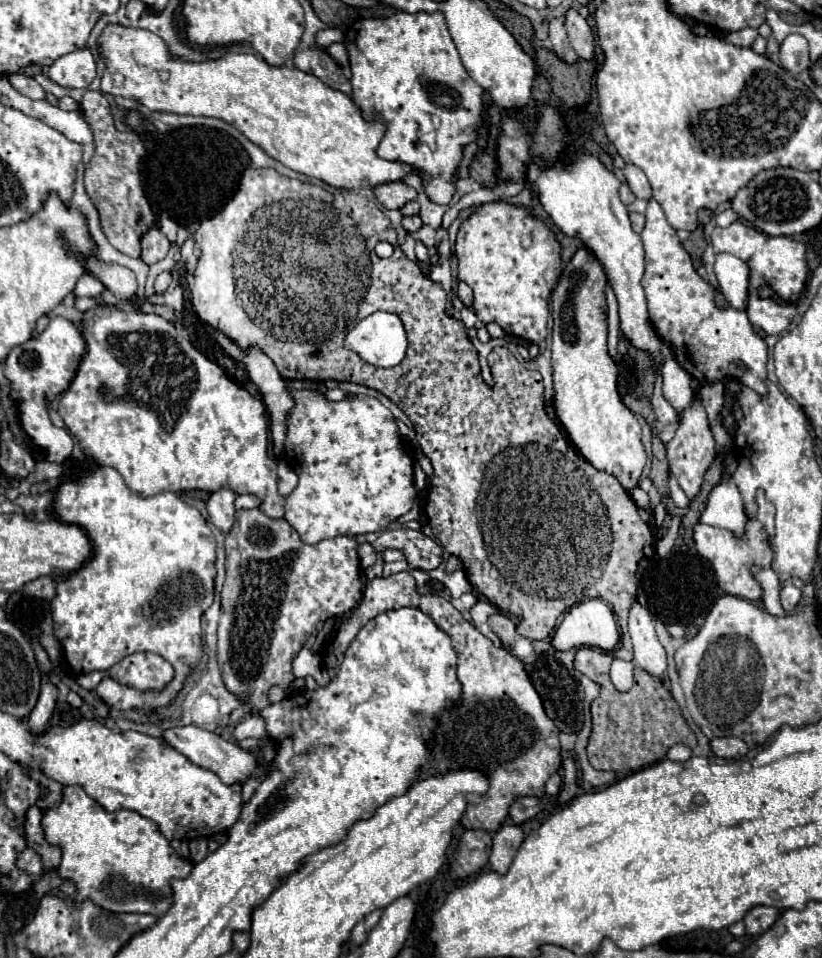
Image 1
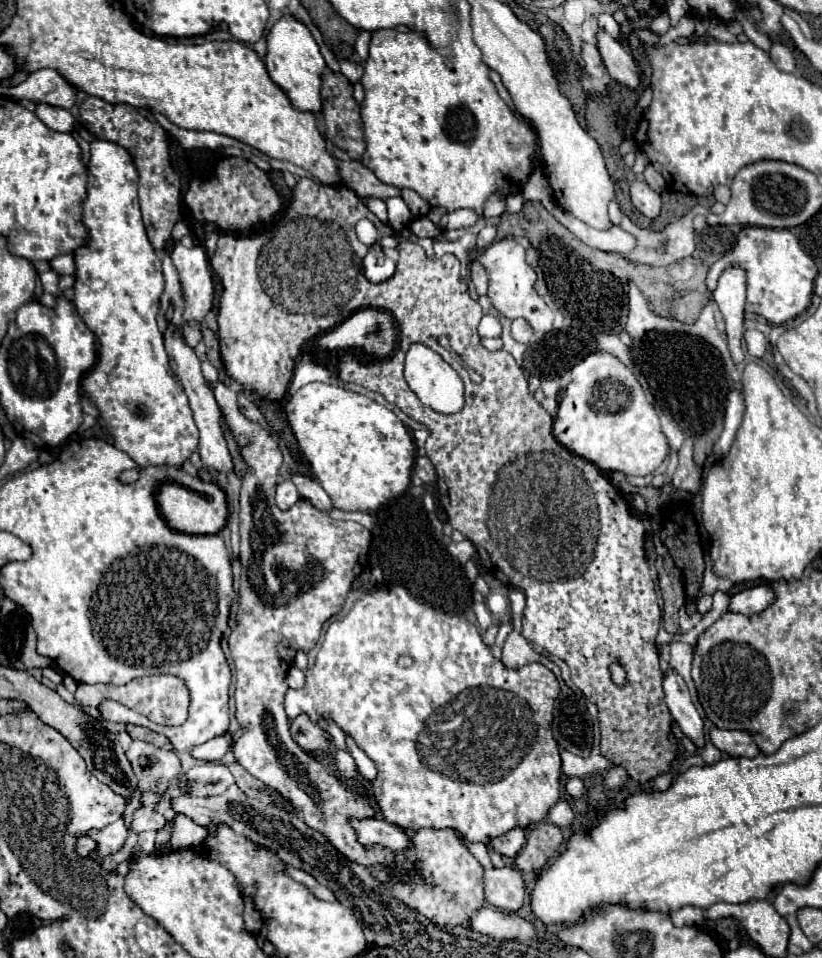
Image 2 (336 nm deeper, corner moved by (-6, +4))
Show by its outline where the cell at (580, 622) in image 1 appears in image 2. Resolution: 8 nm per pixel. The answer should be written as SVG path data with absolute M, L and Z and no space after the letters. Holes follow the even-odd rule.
M391 586L391 588L377 588L373 592L367 592L363 598L359 598L351 612L343 616L341 620L335 620L329 624L325 632L325 640L315 666L305 672L307 674L307 684L301 690L289 690L285 696L285 710L289 720L293 720L299 714L307 714L311 720L317 724L321 722L323 716L329 716L345 734L351 734L357 746L375 762L379 774L375 782L371 784L371 792L381 808L381 814L387 822L397 824L405 830L419 830L419 828L457 828L469 842L489 842L513 828L527 828L537 822L543 822L545 816L549 814L549 808L557 804L561 796L561 758L559 758L559 748L557 742L551 734L551 720L553 720L553 704L555 698L559 696L559 684L553 676L551 670L547 670L541 664L527 664L519 670L507 670L501 660L497 660L491 650L483 644L481 634L477 632L477 626L463 620L461 616L451 616L445 612L439 612L427 604L421 604L415 600L403 586ZM327 648L343 648L343 660L337 662L335 654L331 654ZM399 656L411 656L413 664L409 668L397 666ZM389 678L399 678L405 680L407 688L403 692L397 692L391 684Z

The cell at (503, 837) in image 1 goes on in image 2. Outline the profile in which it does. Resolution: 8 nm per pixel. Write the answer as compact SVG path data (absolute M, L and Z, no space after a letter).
M513 866L485 870L485 900L503 910L517 912L525 900L525 884Z

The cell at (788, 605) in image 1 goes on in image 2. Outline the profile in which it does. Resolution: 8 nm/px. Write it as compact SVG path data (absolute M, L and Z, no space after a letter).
M753 586L747 590L741 590L729 598L729 610L739 612L739 614L757 614L763 612L771 602L775 600L773 592L769 586Z

